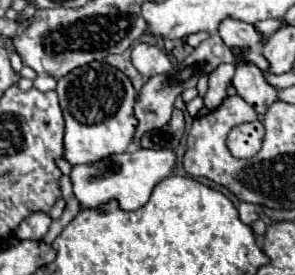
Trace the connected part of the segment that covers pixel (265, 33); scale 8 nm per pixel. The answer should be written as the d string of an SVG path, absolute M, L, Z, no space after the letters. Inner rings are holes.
M264 20L264 22L258 22L258 24L254 24L258 30L260 30L260 34L262 34L262 42L266 42L268 40L268 36L272 34L272 32L276 32L278 30L278 20Z

